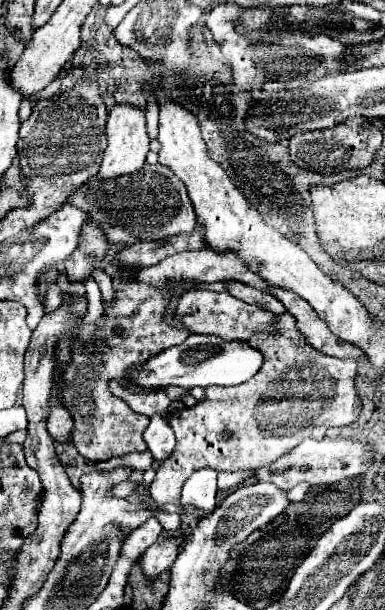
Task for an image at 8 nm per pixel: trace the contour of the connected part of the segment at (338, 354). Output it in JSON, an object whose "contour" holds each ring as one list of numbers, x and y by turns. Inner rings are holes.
{"contour":[[273,288,271,294,275,298,279,298,283,302,283,306,297,318,299,332,307,338,307,344,311,344,313,348,317,348,329,356,335,356,335,358,357,358,357,362,363,362,365,352,357,346,351,346,349,342,335,338,331,334,331,330,327,328,327,324,315,314,315,310,311,310,311,306,307,302,303,302,303,298,299,298,297,294,291,294,289,290,283,290,283,288]]}

